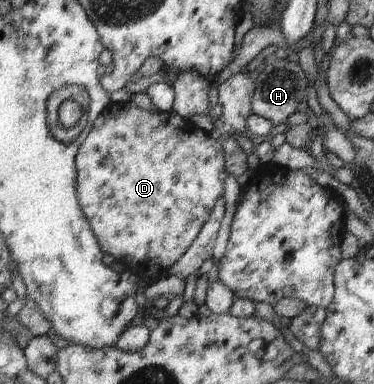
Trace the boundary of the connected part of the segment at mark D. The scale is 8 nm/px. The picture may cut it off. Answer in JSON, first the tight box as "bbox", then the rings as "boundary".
{"bbox":[75,102,228,284],"boundary":[[[111,102],[97,119],[92,123],[91,131],[88,131],[87,139],[83,140],[82,145],[77,151],[75,157],[75,167],[77,175],[77,201],[86,221],[97,239],[101,252],[105,255],[112,255],[116,261],[121,264],[123,269],[129,272],[135,272],[139,279],[148,284],[155,284],[161,279],[169,277],[169,269],[179,261],[179,257],[189,249],[195,237],[199,235],[203,223],[207,223],[211,211],[219,197],[223,196],[225,179],[228,172],[225,164],[225,153],[223,151],[221,140],[209,132],[203,131],[189,119],[180,117],[175,111],[160,111],[149,113],[139,107],[133,107],[129,102],[114,103]]]}

